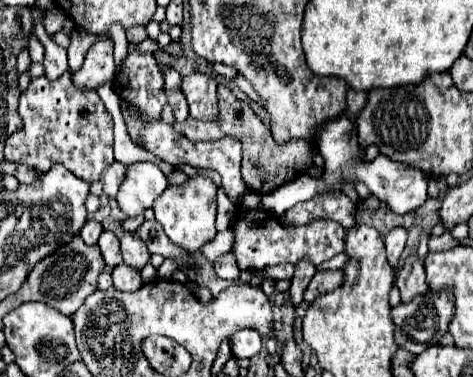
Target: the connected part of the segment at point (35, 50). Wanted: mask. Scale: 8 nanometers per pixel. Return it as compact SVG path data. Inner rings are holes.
M33 25L32 32L30 32L30 42L28 43L28 50L30 50L30 58L32 62L44 62L44 46L37 39L34 32L35 27Z

